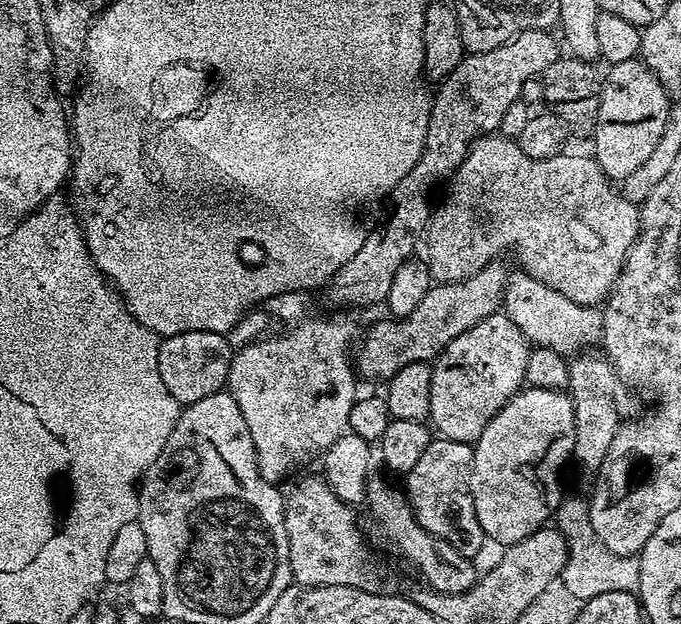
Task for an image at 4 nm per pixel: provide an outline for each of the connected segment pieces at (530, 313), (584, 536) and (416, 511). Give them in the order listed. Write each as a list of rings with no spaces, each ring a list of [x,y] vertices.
[[[522,270],[511,273],[504,288],[502,311],[522,330],[529,345],[549,348],[565,358],[591,349],[588,348],[591,344],[599,345],[604,335],[604,314],[599,307],[570,302],[558,290],[550,290],[550,286],[530,278]]]
[[[566,494],[561,497],[560,504],[552,515],[556,531],[563,534],[568,544],[568,560],[558,578],[565,584],[567,590],[582,601],[598,594],[612,593],[614,590],[637,591],[640,586],[639,559],[633,556],[617,556],[602,546],[593,530],[589,506],[589,499],[585,495],[582,497]]]
[[[432,439],[422,458],[418,458],[414,470],[406,473],[406,495],[416,521],[430,534],[454,546],[458,554],[476,558],[480,547],[486,544],[486,537],[478,522],[478,514],[472,501],[472,489],[468,487],[465,476],[465,472],[472,466],[472,449],[472,444],[463,444],[457,440]]]

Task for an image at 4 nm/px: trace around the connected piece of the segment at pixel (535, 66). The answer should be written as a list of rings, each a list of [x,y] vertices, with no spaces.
[[[548,30],[519,32],[514,39],[506,41],[494,50],[465,55],[464,60],[458,62],[458,66],[454,66],[452,73],[437,87],[440,89],[435,89],[430,110],[430,122],[426,126],[426,142],[420,160],[414,166],[414,170],[410,170],[410,174],[406,174],[406,178],[402,178],[398,182],[398,186],[392,188],[390,204],[392,200],[396,209],[389,214],[388,221],[384,225],[381,223],[379,226],[373,227],[366,242],[362,242],[362,250],[358,250],[358,254],[354,254],[354,258],[350,258],[350,262],[346,262],[346,266],[342,266],[342,270],[333,274],[326,291],[334,303],[357,304],[360,308],[368,308],[371,304],[383,305],[387,301],[390,294],[390,282],[394,282],[394,274],[398,274],[398,266],[402,266],[405,260],[415,253],[412,251],[415,250],[416,243],[419,240],[421,243],[422,237],[427,233],[428,221],[432,219],[434,211],[432,191],[435,190],[436,183],[439,180],[447,181],[451,177],[456,167],[464,161],[468,149],[480,137],[495,133],[499,129],[502,114],[506,114],[508,107],[514,106],[514,102],[525,95],[524,87],[527,86],[528,80],[534,79],[535,76],[537,79],[549,64],[558,59],[558,52],[556,52],[558,40],[557,37],[555,40],[552,35],[553,33]]]

